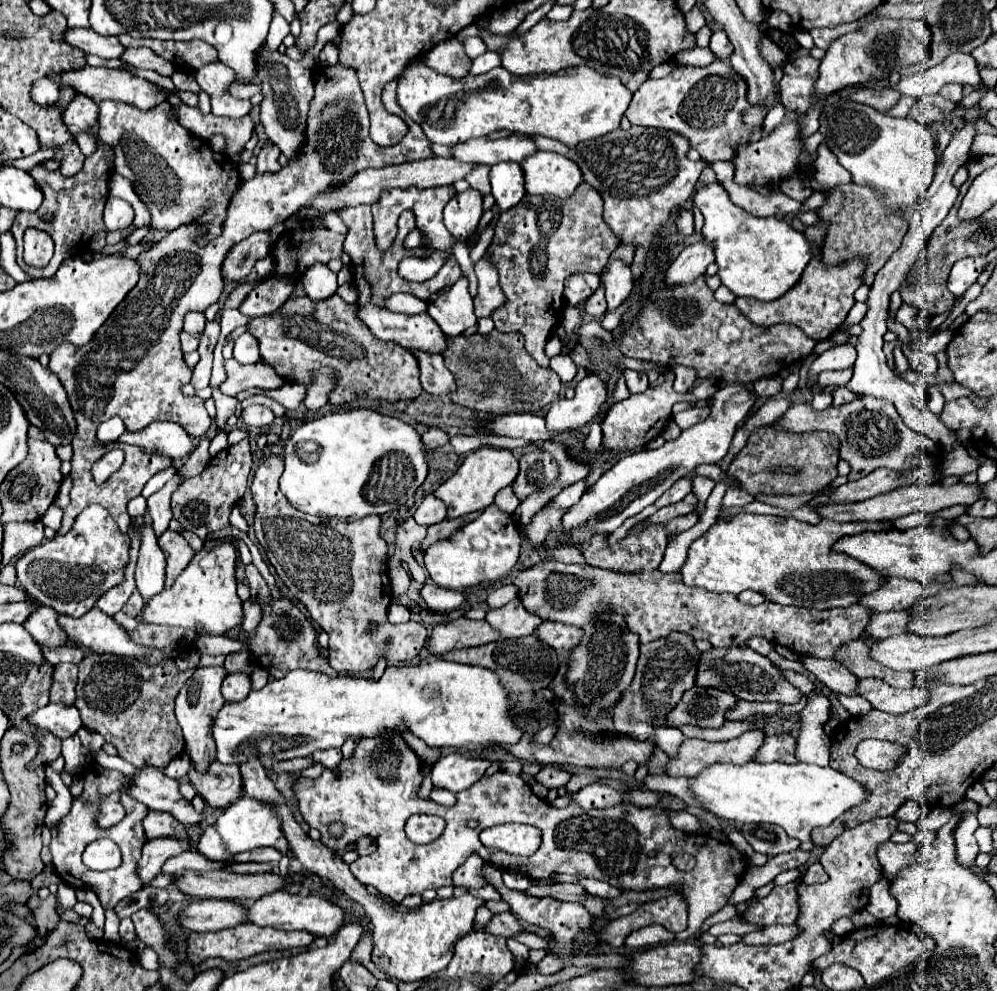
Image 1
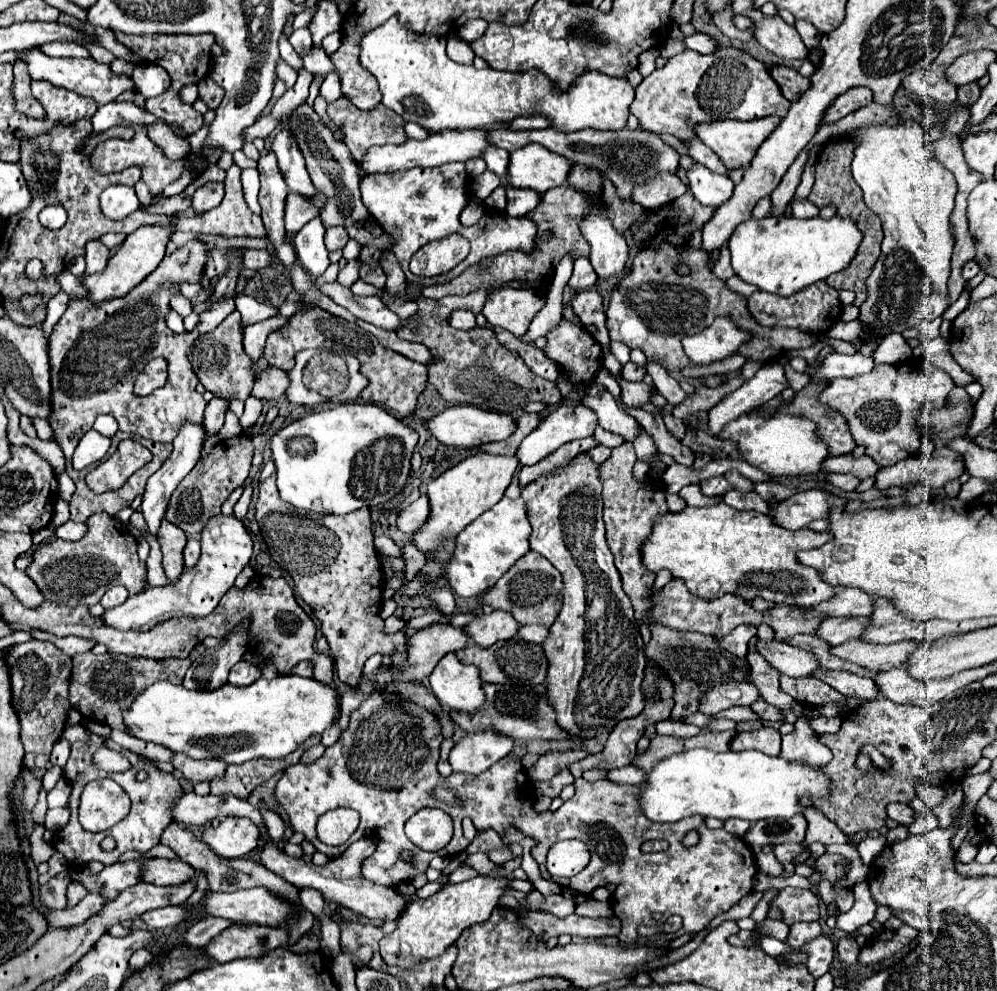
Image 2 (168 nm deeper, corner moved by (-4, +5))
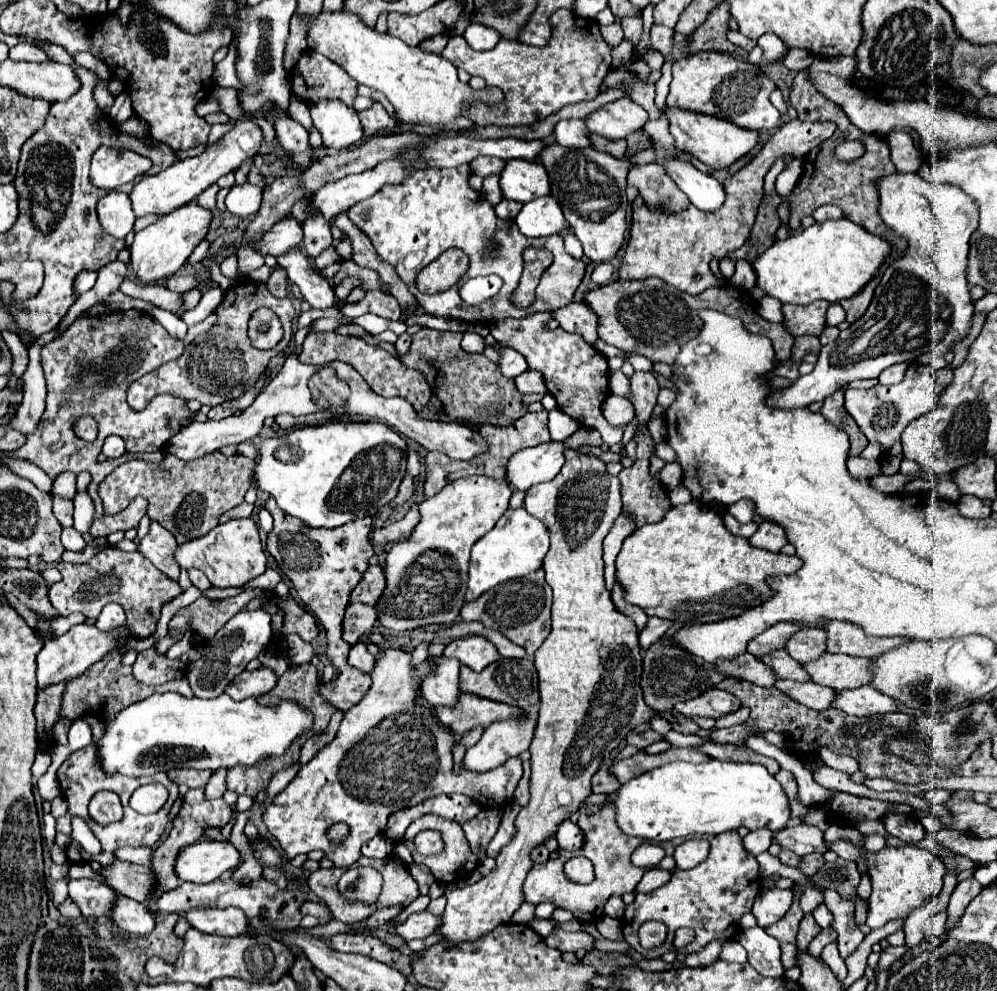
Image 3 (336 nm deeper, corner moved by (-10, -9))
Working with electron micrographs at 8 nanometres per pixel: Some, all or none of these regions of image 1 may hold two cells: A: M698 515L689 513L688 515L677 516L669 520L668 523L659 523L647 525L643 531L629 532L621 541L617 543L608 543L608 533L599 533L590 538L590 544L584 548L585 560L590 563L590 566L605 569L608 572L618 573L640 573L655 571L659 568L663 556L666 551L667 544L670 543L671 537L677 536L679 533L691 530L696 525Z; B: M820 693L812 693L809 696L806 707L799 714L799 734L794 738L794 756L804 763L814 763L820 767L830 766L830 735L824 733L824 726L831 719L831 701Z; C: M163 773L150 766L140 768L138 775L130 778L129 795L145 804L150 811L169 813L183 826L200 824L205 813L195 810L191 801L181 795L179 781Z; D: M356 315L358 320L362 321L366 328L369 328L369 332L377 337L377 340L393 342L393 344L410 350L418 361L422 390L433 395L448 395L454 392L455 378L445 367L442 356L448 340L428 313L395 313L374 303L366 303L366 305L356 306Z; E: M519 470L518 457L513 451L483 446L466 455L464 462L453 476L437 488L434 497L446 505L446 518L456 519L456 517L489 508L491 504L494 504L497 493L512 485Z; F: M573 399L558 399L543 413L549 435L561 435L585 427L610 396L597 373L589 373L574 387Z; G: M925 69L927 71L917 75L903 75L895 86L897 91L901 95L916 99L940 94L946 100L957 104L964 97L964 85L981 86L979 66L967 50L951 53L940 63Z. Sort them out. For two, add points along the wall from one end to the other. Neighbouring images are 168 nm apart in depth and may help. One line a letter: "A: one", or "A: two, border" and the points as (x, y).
A: one
B: one
C: one
D: two, border (410, 350), (419, 349), (424, 352), (441, 354)
E: one
F: one
G: two, border (962, 86), (956, 83), (947, 83), (938, 91), (939, 93)

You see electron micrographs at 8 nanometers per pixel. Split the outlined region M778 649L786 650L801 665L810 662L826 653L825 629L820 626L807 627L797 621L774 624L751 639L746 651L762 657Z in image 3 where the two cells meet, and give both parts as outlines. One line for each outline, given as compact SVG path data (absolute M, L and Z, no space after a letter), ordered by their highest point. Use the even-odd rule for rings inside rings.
M797 621L774 624L767 630L764 630L762 634L756 636L756 638L751 639L747 644L746 651L749 651L749 654L753 654L756 657L762 657L765 654L782 649L790 636L801 628L802 624L799 624Z
M818 627L802 628L791 635L782 650L786 650L796 662L801 665L810 660L817 659L826 653L826 632L825 629Z

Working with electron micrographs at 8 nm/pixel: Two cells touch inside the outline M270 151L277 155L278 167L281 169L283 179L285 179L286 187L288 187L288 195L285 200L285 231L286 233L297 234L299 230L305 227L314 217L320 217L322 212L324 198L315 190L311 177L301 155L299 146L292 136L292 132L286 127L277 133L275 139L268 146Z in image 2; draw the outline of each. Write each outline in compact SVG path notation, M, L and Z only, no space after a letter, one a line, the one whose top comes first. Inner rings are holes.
M283 127L268 148L277 155L278 167L281 169L288 191L305 197L315 195L316 190L306 170L304 157L292 132Z
M318 191L315 195L305 197L297 193L288 193L285 200L285 231L297 234L314 217L320 217L324 198Z

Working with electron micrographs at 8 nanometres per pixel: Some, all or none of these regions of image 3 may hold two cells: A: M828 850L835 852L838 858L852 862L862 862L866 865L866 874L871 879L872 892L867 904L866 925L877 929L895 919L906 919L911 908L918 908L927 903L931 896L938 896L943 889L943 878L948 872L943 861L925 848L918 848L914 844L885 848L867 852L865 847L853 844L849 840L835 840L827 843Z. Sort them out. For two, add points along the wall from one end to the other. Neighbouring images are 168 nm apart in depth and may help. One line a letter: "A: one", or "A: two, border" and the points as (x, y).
A: one

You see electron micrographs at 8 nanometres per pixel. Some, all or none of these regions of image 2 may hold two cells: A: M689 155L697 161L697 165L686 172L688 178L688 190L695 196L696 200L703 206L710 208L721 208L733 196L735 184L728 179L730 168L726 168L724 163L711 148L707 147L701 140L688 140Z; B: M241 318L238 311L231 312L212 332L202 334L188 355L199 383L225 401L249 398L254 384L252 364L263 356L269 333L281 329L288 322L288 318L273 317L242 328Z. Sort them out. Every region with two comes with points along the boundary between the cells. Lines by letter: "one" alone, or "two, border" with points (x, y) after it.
A: two, border (697, 163), (712, 171), (727, 177)
B: two, border (242, 328), (241, 343), (243, 350), (253, 363)

